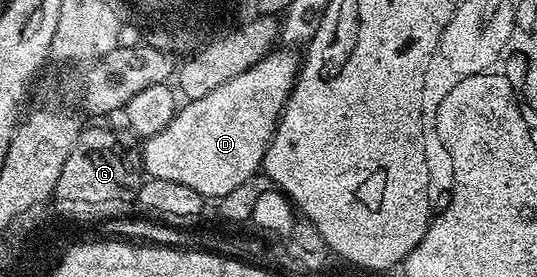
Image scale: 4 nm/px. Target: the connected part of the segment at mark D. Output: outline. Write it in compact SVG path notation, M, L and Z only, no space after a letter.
M272 50L264 60L245 70L245 74L229 78L229 82L225 82L225 86L217 86L217 90L209 90L205 98L187 100L184 108L182 105L176 111L165 130L142 141L144 173L152 180L165 178L167 182L181 182L181 186L189 186L189 190L197 190L197 194L205 198L222 198L237 190L241 182L252 179L256 175L254 172L258 173L262 169L275 127L279 125L279 116L295 89L300 67L301 56L298 51Z

